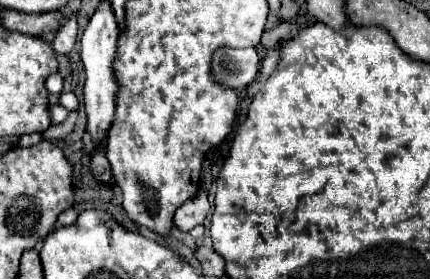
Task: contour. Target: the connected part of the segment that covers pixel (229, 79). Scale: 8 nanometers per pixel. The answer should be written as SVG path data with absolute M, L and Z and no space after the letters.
M217 48L211 60L213 80L233 88L245 90L259 72L259 54L255 48Z

